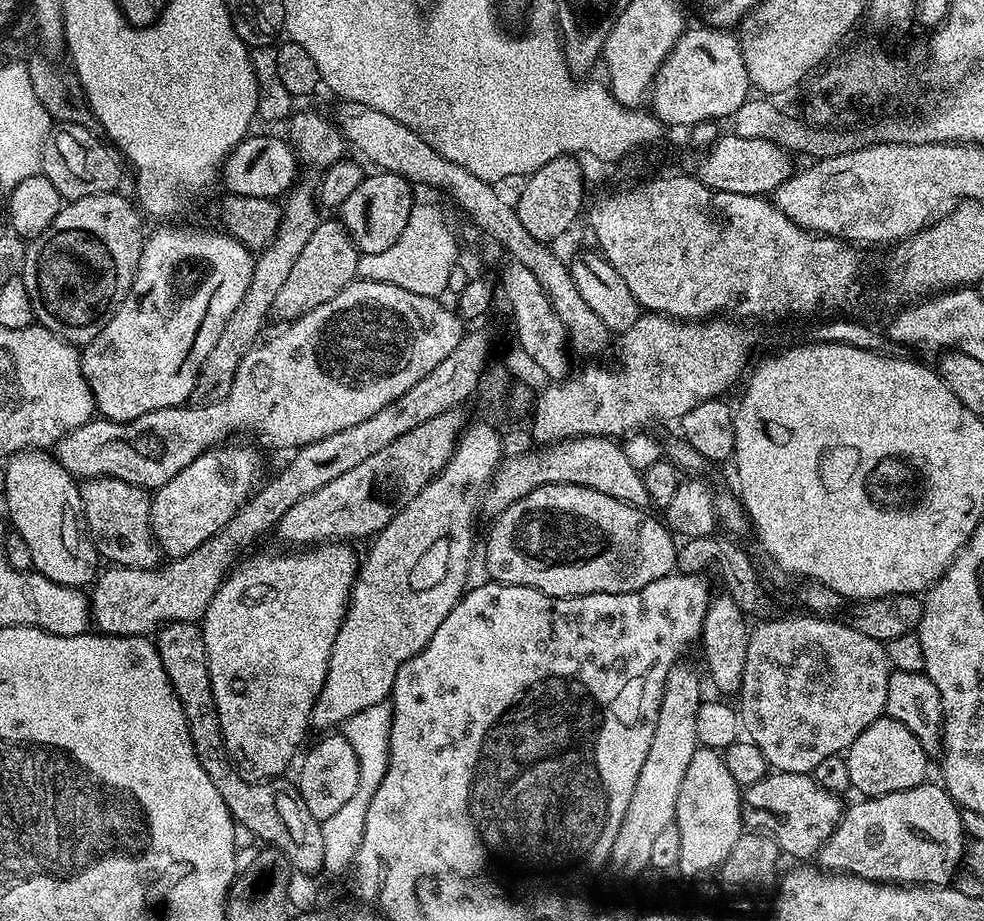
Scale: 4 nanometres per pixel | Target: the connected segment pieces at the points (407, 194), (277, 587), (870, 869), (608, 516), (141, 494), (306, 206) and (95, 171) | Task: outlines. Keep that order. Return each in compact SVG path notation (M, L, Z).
M383 170L373 173L373 176L372 173L365 175L358 190L354 190L338 209L340 223L362 254L382 254L382 250L394 246L394 242L398 242L398 234L406 230L406 218L410 218L414 203L414 188L406 178Z
M325 542L315 546L296 550L293 556L252 556L248 561L237 563L232 571L224 577L222 586L210 598L210 606L206 606L206 614L202 621L204 630L204 645L206 658L210 666L210 678L214 698L218 706L218 722L224 735L224 750L228 753L233 765L248 778L280 778L292 764L296 756L296 747L304 740L304 735L310 732L312 711L316 705L318 694L324 685L326 670L330 662L330 650L334 646L334 638L344 621L348 609L348 599L352 597L352 583L356 581L358 571L358 556L352 553L348 542Z
M925 782L914 786L910 790L898 790L894 794L882 794L881 796L869 796L867 798L857 799L857 804L852 804L843 809L838 826L834 834L822 845L818 853L819 867L829 872L849 872L851 876L866 878L867 880L876 880L879 884L891 884L899 882L905 886L948 886L951 885L952 878L956 874L956 869L961 867L962 857L964 855L964 831L960 821L961 809L955 800L944 791L939 783L931 784Z
M547 484L536 488L491 521L492 529L486 536L489 577L497 584L537 588L547 596L585 596L595 592L622 594L642 590L642 586L650 586L650 582L658 582L658 578L673 575L678 551L677 541L667 523L663 519L655 520L650 512L577 484Z
M97 476L80 484L80 497L88 533L101 559L124 568L155 568L159 565L162 553L151 532L151 495L147 489L113 476Z
M297 187L283 201L276 236L253 259L250 286L246 286L246 294L242 302L238 302L234 314L226 318L226 326L222 326L222 334L218 342L214 342L214 350L206 354L206 362L202 362L198 370L198 378L191 398L193 405L216 404L222 398L226 398L226 394L230 394L230 386L234 386L234 374L238 370L238 362L242 362L242 358L246 358L248 351L255 348L261 339L260 331L263 330L268 316L270 317L274 298L278 298L280 288L286 283L286 277L290 275L298 254L302 254L302 246L306 246L310 234L320 224L322 216L321 213L316 213L318 204L314 199L313 189L311 192L308 188L299 188Z
M57 123L42 146L40 172L54 182L54 190L58 190L61 198L70 201L90 194L117 191L121 187L120 164L122 160L116 149L105 143L93 129Z

